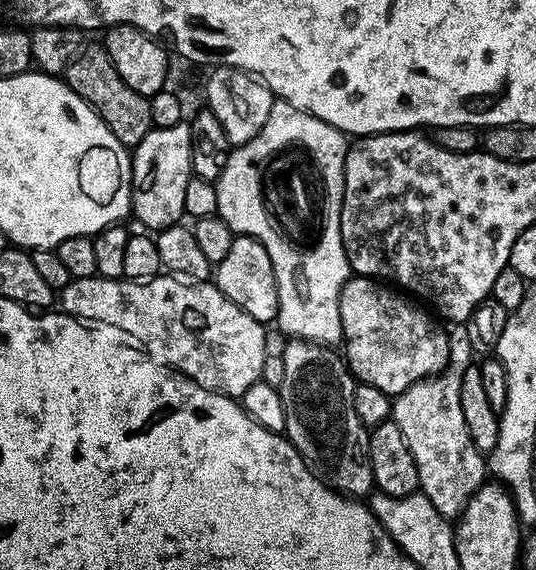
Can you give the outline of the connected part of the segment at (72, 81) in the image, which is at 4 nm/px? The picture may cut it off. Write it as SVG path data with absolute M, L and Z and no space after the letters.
M85 44L77 53L76 58L64 68L62 80L70 86L74 95L81 97L101 119L114 131L114 139L125 147L135 147L146 139L146 135L154 127L150 119L150 103L148 98L138 95L134 87L123 81L122 75L110 63L110 55L105 51L103 44Z

